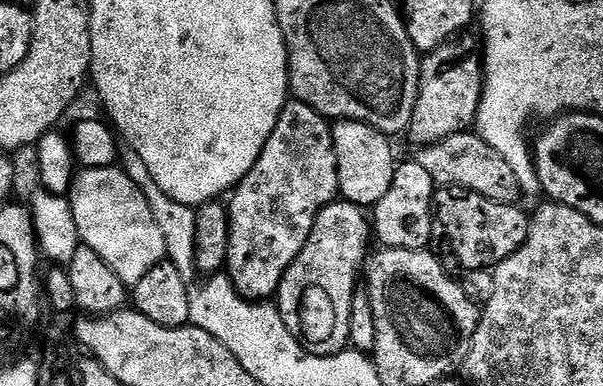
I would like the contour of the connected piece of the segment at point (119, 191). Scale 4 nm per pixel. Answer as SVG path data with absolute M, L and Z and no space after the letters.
M118 165L80 169L71 183L69 197L80 243L93 248L127 287L134 288L145 272L166 259L165 236L157 228L149 200Z

